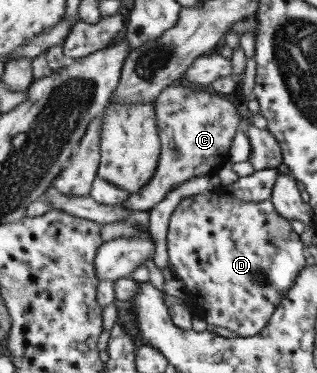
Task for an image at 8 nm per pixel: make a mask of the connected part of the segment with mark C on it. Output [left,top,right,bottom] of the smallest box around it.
[124,84,241,211]

